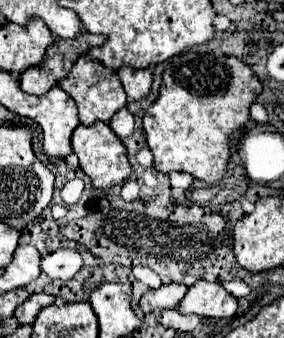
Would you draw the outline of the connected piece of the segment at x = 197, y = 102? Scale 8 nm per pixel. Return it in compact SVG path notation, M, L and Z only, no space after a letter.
M182 52L164 62L162 86L156 102L146 110L144 134L158 172L188 172L206 184L224 178L230 158L228 136L250 118L248 108L262 92L258 76L238 58L206 52Z

